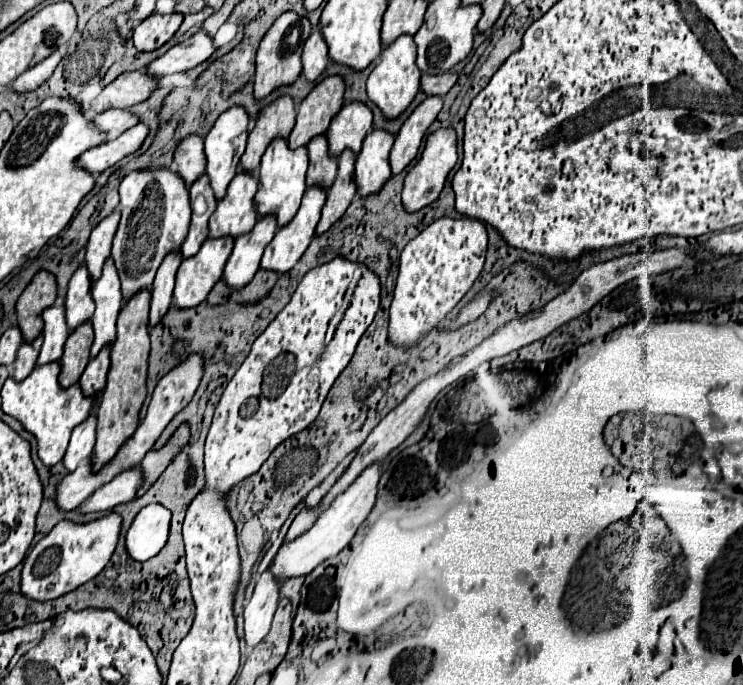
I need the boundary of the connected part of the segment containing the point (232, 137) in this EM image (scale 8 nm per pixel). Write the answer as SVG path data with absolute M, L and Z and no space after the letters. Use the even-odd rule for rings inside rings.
M232 106L226 112L222 112L216 120L216 124L212 126L212 130L206 136L206 174L210 176L210 186L216 194L216 198L220 200L222 194L226 194L226 186L230 184L230 180L234 178L234 174L238 172L238 164L240 164L240 156L244 152L246 146L246 138L248 138L248 124L250 124L250 114L246 108L242 106Z

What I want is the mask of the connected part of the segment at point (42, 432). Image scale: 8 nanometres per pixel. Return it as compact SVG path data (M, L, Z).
M50 362L36 366L32 374L22 382L8 378L2 386L2 410L14 416L16 420L20 420L22 426L38 438L38 456L46 466L54 466L62 460L70 442L70 432L74 430L74 426L86 420L86 416L96 404L94 396L92 398L84 396L80 384L62 388L58 382L58 374L60 374L60 364Z

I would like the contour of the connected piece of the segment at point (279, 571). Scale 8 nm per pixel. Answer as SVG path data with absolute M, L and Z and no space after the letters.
M372 464L370 468L366 468L366 472L362 472L362 476L358 476L358 480L354 480L354 484L346 492L342 492L342 496L336 496L334 504L316 520L314 528L310 528L306 534L298 536L298 540L282 544L280 552L276 554L276 558L272 562L272 572L278 578L302 576L302 574L310 574L320 562L336 556L354 538L358 526L370 514L370 510L376 502L378 480L380 480L380 464Z

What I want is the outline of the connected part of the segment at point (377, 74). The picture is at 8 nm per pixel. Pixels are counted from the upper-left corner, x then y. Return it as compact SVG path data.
M402 34L390 46L386 46L382 50L378 66L370 72L368 98L384 112L386 118L394 118L408 108L408 104L414 100L418 88L420 88L420 70L416 66L414 38L410 34Z

